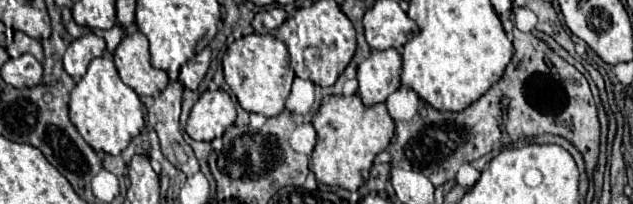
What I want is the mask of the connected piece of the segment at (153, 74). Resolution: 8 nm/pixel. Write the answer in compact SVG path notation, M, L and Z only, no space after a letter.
M141 31L127 35L115 49L113 61L121 75L121 81L129 85L139 97L159 95L167 83L169 75L151 65L149 41Z

